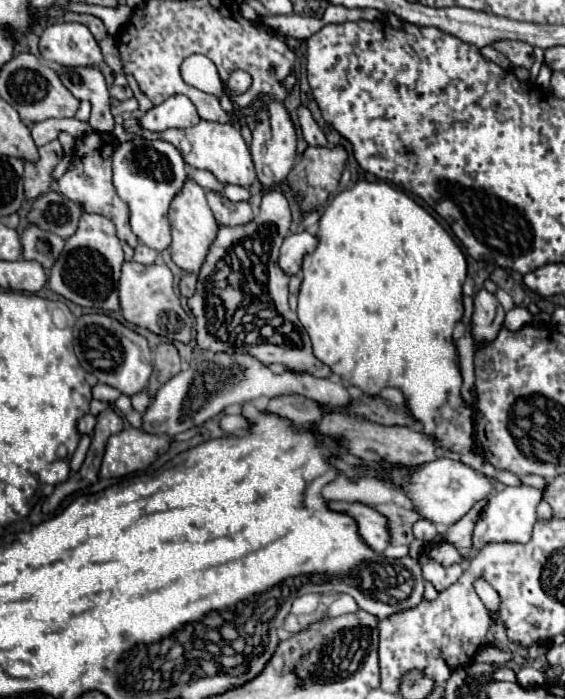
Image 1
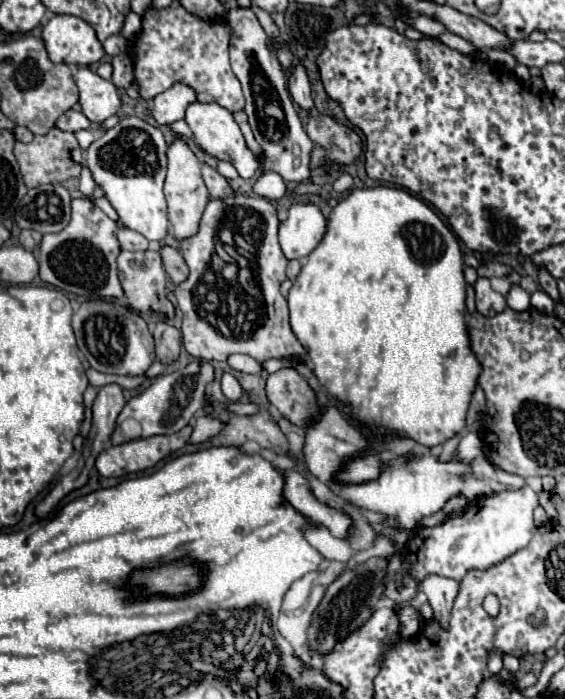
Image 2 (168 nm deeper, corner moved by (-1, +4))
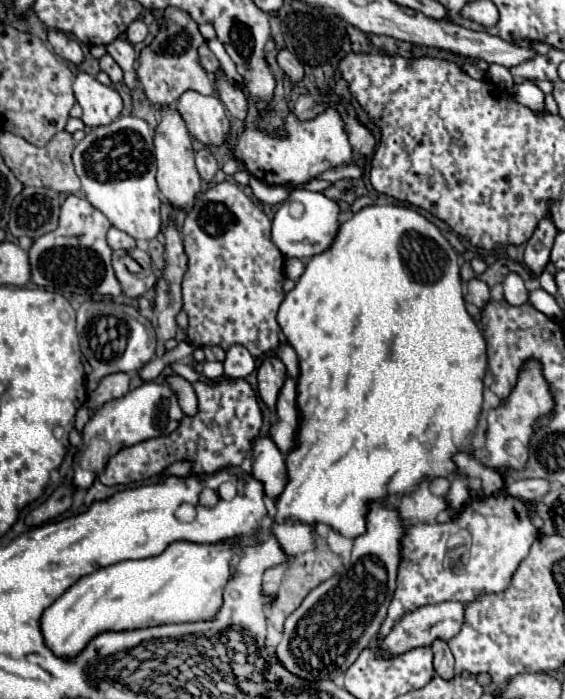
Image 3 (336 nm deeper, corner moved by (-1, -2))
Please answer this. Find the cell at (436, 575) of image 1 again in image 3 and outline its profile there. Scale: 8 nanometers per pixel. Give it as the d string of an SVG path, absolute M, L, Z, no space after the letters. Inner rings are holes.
M434 640L432 652L434 652L434 670L438 672L438 676L444 676L448 680L448 676L452 676L452 664L454 664L454 656L448 648L448 642Z

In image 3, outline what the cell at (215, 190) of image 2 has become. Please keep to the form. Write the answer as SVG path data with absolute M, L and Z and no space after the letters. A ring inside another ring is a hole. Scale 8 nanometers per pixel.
M198 150L196 152L196 168L198 168L202 180L208 182L208 184L214 180L214 174L218 172L218 164L208 150Z

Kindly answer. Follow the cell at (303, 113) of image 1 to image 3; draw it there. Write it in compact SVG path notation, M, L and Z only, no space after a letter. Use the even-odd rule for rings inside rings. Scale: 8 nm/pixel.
M288 50L278 52L278 64L286 72L286 76L290 76L292 84L296 84L296 82L300 82L304 78L304 68L302 68L300 60L294 54L290 54Z

